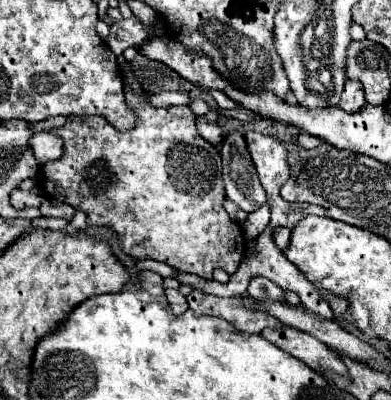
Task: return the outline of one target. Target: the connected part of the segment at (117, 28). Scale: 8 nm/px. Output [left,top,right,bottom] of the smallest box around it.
[105,16,151,56]

